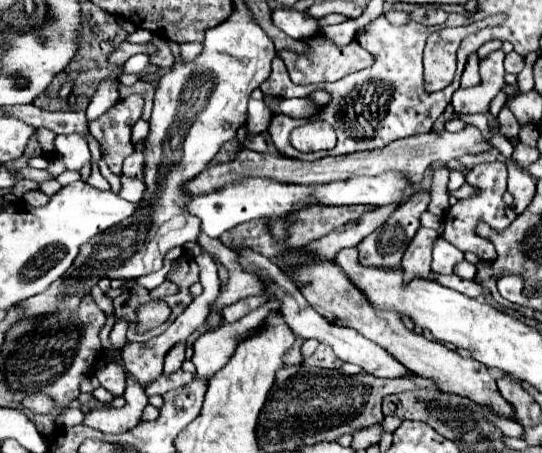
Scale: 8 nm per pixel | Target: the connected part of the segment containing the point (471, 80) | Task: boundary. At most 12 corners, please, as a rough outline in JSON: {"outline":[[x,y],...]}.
{"outline":[[472,54],[464,68],[460,86],[470,88],[480,82],[478,56]]}

